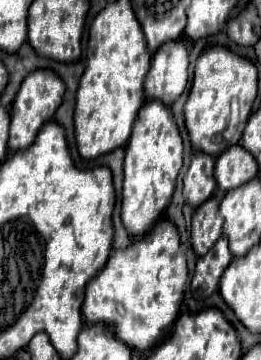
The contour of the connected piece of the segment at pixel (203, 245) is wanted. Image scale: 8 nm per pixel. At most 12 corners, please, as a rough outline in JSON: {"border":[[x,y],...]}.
{"border":[[213,195],[193,213],[191,245],[205,255],[223,221]]}

